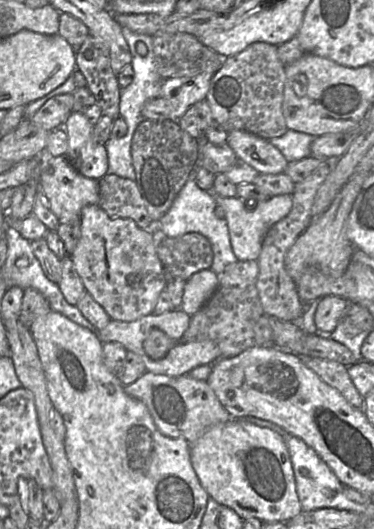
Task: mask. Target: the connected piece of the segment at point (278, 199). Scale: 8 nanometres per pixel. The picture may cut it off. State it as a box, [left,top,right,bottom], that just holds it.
[207,186,292,261]

